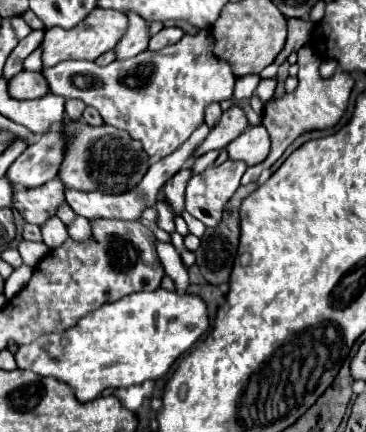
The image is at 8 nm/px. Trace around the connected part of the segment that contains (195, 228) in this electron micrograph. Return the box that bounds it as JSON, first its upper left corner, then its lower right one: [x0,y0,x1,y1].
[182,213,206,237]

